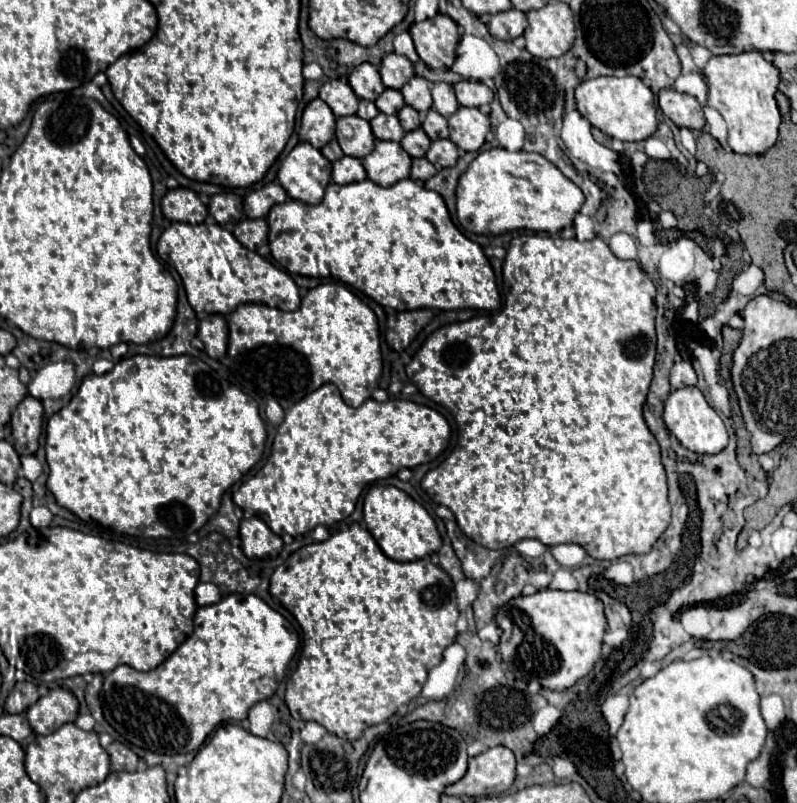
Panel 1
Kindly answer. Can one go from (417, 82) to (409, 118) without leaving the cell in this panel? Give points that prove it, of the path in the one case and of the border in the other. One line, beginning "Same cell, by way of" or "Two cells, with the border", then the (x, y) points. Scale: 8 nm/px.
Two cells, with the border (406, 104), (413, 107), (413, 109), (416, 109), (419, 112), (420, 118), (423, 119)

